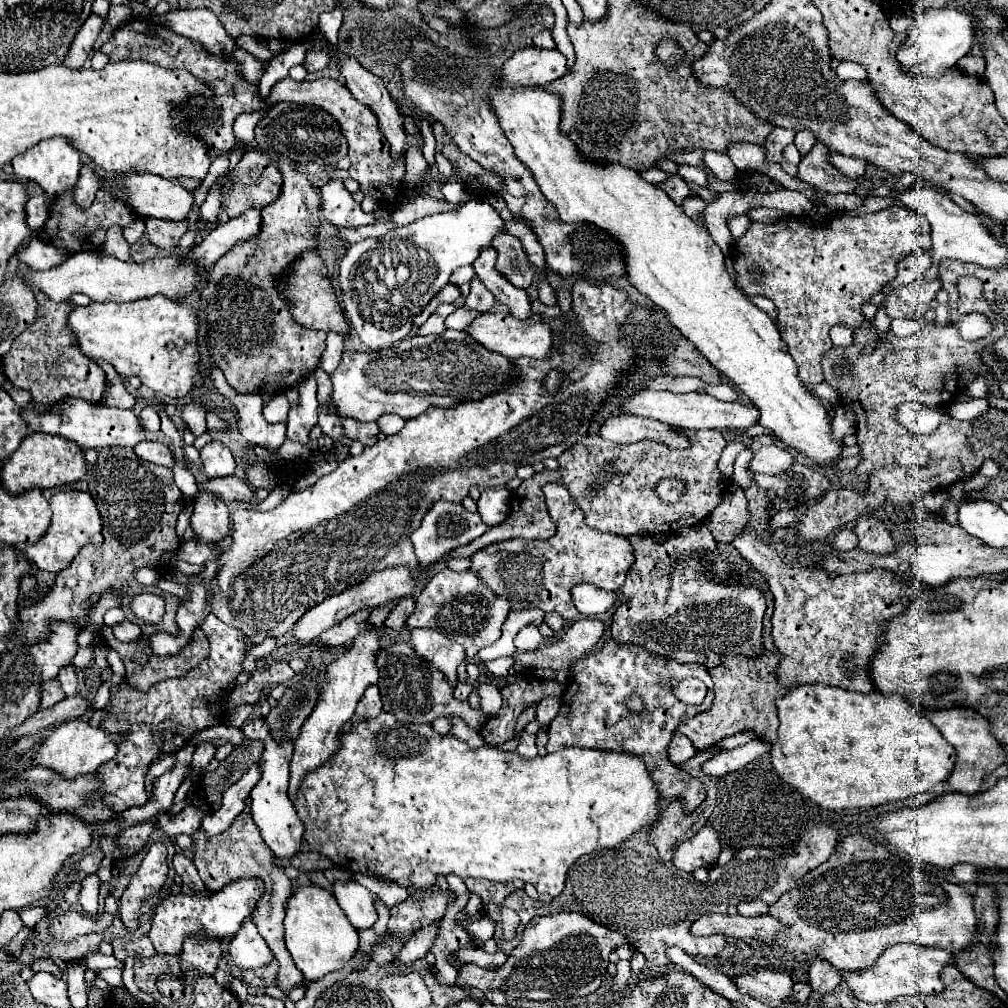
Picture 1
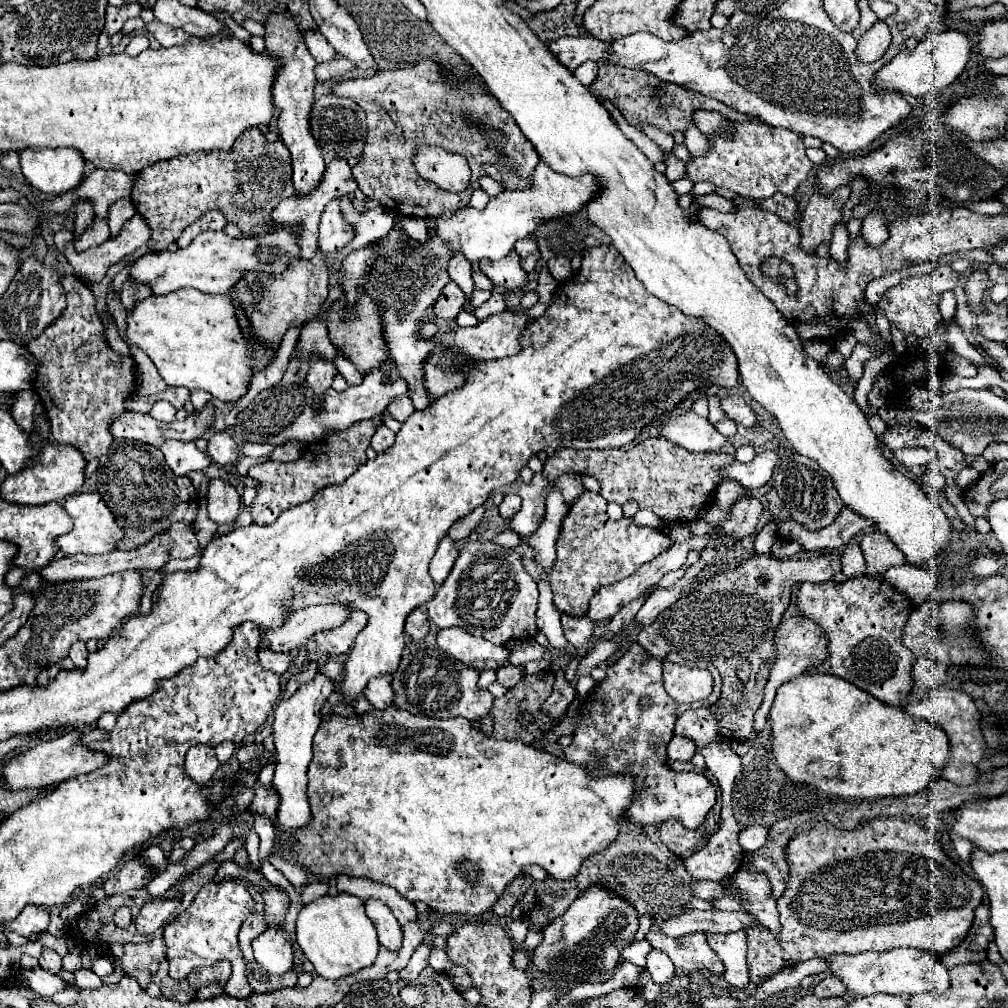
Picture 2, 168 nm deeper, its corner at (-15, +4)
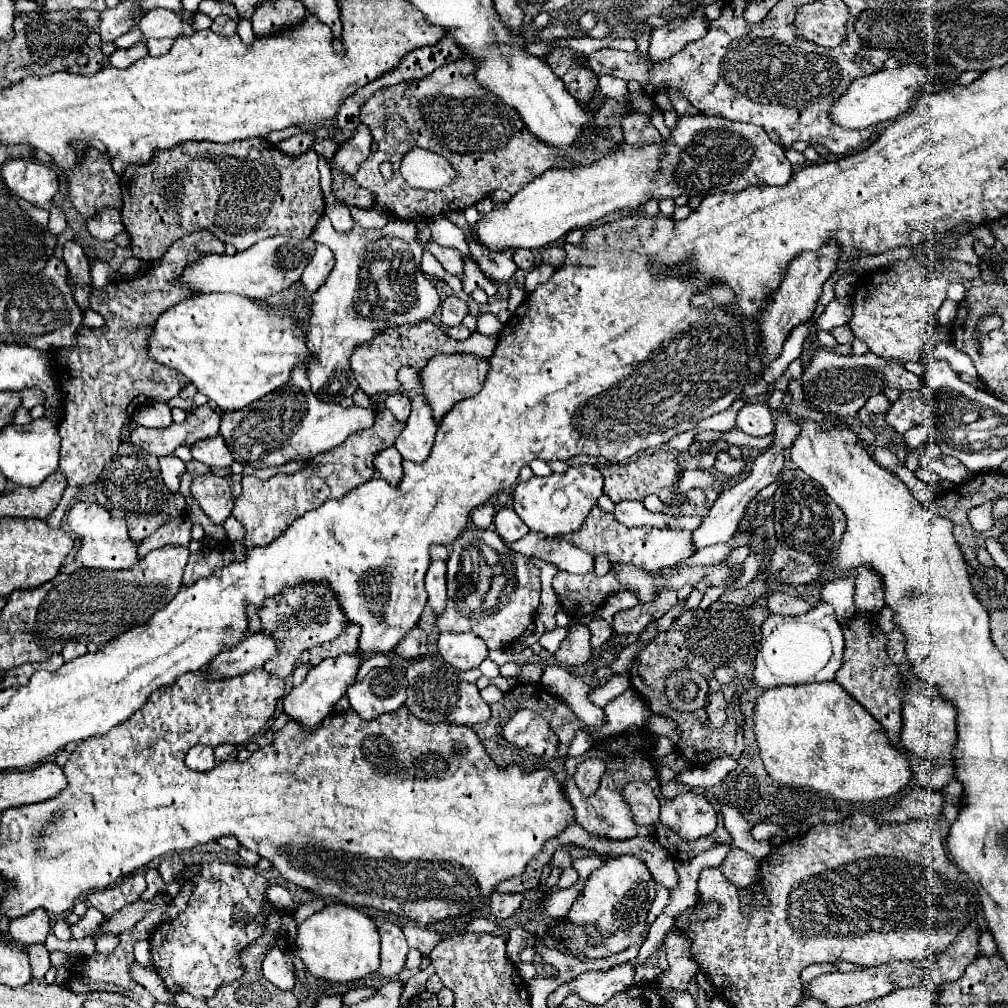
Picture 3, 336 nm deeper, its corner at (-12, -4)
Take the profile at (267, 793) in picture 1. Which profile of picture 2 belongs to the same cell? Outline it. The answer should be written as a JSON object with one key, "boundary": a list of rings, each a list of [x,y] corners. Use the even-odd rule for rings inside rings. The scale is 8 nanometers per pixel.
{"boundary":[[[318,672],[314,680],[302,684],[288,700],[278,702],[274,708],[274,744],[276,744],[276,754],[278,754],[278,764],[274,770],[274,788],[280,794],[282,802],[278,808],[278,828],[282,832],[298,830],[304,828],[310,820],[310,806],[306,798],[306,770],[312,760],[312,738],[320,726],[322,720],[322,706],[334,692],[334,680],[328,678],[326,674]]]}

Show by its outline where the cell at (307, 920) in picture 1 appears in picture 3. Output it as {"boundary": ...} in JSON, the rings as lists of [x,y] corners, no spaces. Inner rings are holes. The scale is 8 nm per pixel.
{"boundary":[[[331,904],[309,916],[297,928],[293,946],[295,958],[303,960],[307,970],[329,984],[349,984],[367,978],[379,970],[379,934],[375,922],[359,908],[347,904]]]}

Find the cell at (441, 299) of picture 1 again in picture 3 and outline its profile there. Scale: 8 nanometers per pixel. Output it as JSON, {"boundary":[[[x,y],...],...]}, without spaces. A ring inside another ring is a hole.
{"boundary":[[[449,296],[441,302],[441,322],[445,326],[461,324],[463,316],[467,314],[467,304],[455,296]]]}

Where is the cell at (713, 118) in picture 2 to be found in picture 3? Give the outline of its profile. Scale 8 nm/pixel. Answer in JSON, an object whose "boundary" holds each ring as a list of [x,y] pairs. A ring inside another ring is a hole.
{"boundary":[[[669,90],[669,98],[671,98],[673,108],[675,108],[675,112],[679,114],[679,118],[683,118],[683,116],[697,116],[697,114],[699,114],[699,110],[695,110],[695,108],[693,108],[687,100],[683,100],[683,96],[679,96],[677,92]]]}

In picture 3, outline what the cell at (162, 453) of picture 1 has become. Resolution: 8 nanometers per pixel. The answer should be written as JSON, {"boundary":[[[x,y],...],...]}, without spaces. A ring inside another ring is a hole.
{"boundary":[[[165,456],[165,458],[159,458],[159,466],[161,466],[161,476],[167,488],[171,492],[177,492],[181,476],[187,472],[187,464],[177,456]]]}

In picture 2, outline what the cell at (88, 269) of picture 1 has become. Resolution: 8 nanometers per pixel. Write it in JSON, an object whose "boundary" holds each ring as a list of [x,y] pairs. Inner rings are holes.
{"boundary":[[[276,230],[266,234],[264,238],[230,238],[224,232],[204,232],[198,234],[188,248],[176,252],[146,252],[140,256],[132,270],[130,278],[142,284],[150,284],[154,294],[168,294],[180,288],[196,288],[208,294],[228,294],[236,282],[244,276],[244,272],[268,272],[268,274],[282,274],[292,260],[300,258],[300,244],[296,236]]]}

